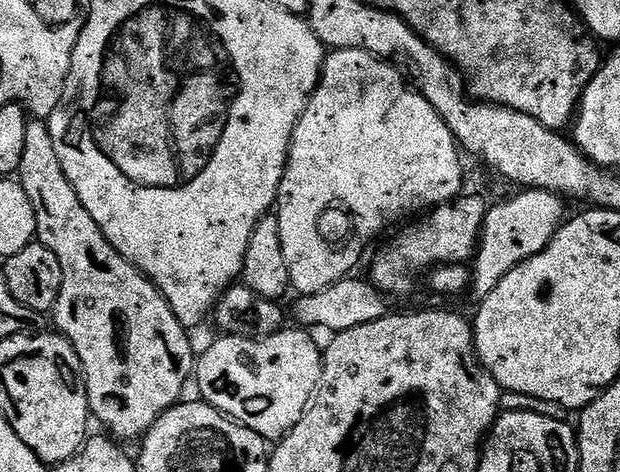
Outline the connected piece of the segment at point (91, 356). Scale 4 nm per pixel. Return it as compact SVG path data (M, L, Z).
M33 119L28 125L26 150L22 150L18 179L26 194L30 194L30 202L34 206L39 243L45 244L62 266L62 290L54 309L55 327L59 335L72 343L80 359L82 379L88 391L88 411L95 423L97 420L108 427L106 432L111 439L117 442L139 441L167 408L181 403L184 387L193 379L194 352L192 356L189 329L180 325L172 307L155 284L127 258L118 254L118 250L114 250L98 222L90 218L90 210L82 206L70 178L66 178L62 170L62 162L58 162L54 138L50 138L48 125L43 119Z

